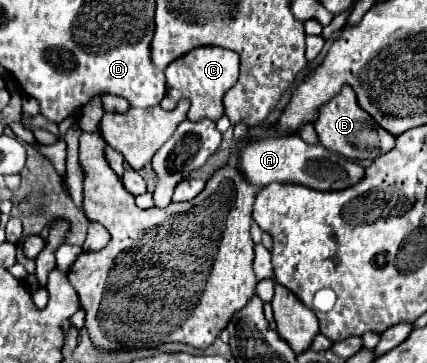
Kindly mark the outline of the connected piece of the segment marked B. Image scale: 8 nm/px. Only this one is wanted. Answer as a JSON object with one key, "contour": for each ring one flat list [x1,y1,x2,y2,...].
{"contour":[[343,85,341,91,327,101,325,105,319,107,317,119,315,119,315,131,323,147,341,153,351,159,363,159,363,161,373,161,375,157,387,153,391,145,395,145,395,137,387,133,371,115,367,115,355,97,355,91,351,85]]}

